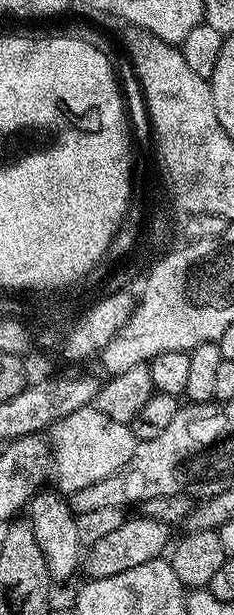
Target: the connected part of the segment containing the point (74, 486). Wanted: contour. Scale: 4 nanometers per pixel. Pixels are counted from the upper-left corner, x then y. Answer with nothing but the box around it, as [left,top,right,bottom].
[49,405,136,496]

